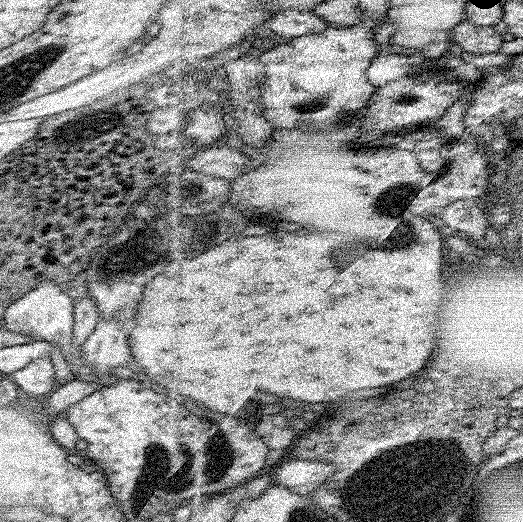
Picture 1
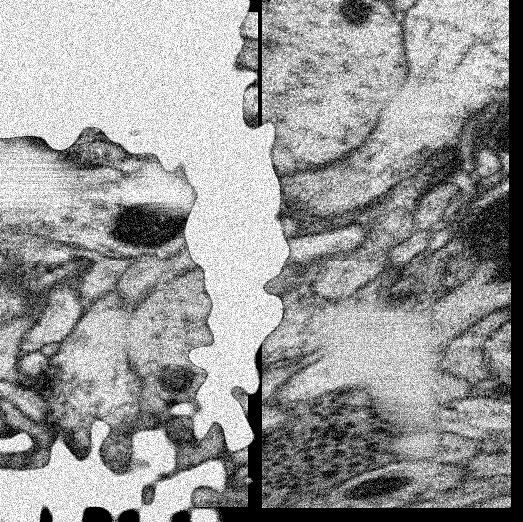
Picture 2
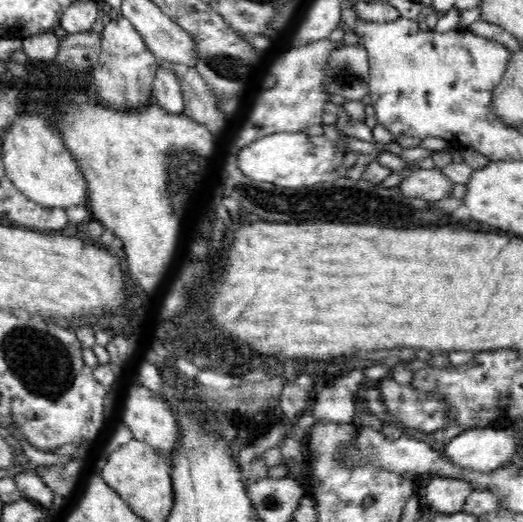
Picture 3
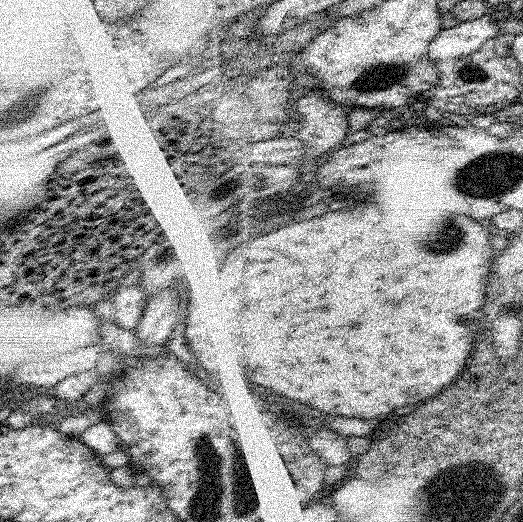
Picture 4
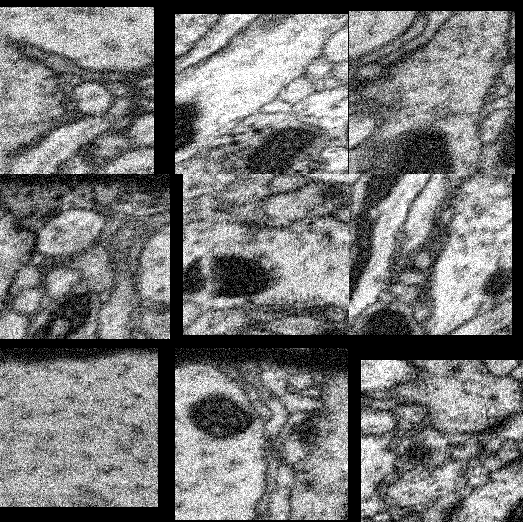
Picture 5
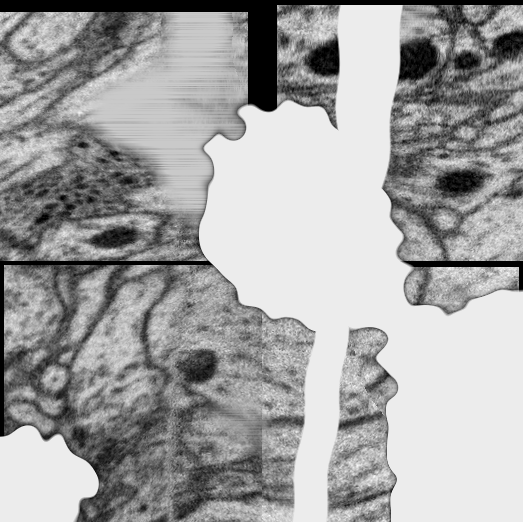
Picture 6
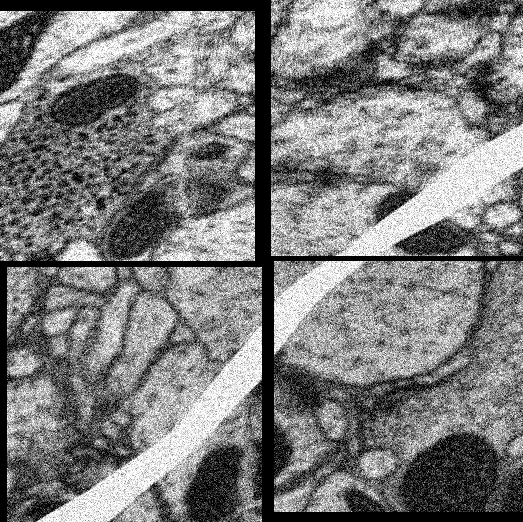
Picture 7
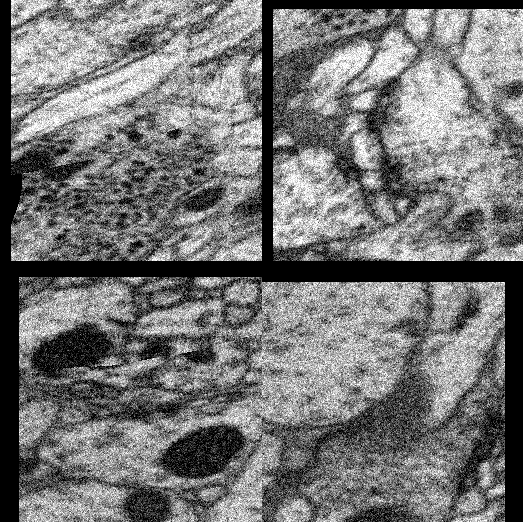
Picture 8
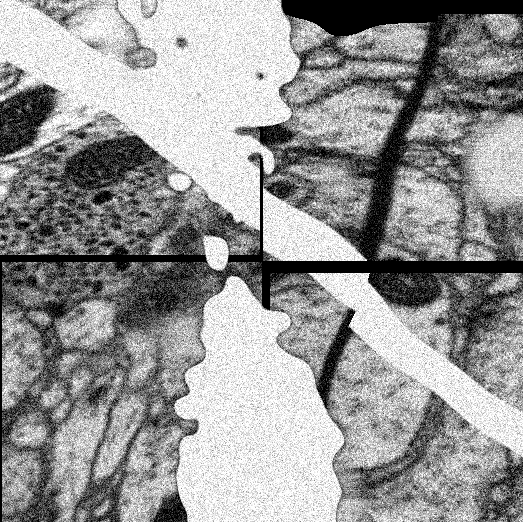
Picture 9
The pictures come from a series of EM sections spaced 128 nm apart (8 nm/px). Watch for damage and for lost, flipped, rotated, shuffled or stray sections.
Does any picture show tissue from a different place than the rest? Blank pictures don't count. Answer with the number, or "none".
3

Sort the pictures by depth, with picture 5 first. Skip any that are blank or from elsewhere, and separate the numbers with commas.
5, 9, 7, 1, 4, 8, 2, 6

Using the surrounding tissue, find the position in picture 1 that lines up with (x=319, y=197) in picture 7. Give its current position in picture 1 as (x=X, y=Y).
(x=276, y=244)

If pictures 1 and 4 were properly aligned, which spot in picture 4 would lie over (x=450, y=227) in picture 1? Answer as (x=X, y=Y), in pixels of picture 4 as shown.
(x=508, y=233)

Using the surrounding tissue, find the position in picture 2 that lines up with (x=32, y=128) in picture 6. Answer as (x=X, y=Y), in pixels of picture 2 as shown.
(x=297, y=387)

